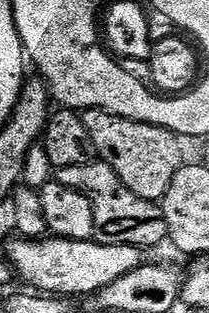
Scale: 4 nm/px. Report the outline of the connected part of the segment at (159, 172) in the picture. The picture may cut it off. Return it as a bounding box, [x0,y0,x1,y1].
[81,110,185,203]

